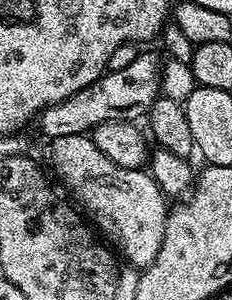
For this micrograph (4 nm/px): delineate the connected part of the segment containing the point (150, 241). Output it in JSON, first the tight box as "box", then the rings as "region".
{"box":[49,133,169,271],"region":[[[82,133],[50,138],[49,145],[54,176],[63,180],[62,188],[78,202],[94,228],[108,242],[115,241],[118,256],[128,266],[142,271],[151,265],[157,259],[157,251],[161,251],[161,239],[165,239],[169,201],[150,172],[113,163],[109,155],[97,151],[90,136]]]}

